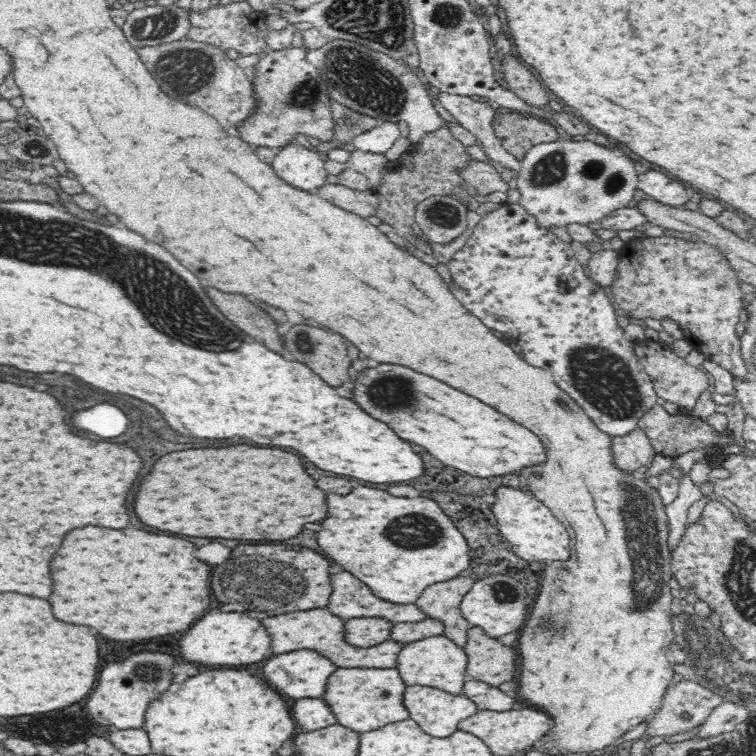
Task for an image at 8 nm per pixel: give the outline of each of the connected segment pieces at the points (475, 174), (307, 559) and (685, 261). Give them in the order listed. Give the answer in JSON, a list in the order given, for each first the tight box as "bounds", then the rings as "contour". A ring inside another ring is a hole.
[{"bounds":[459,160,513,194],"contour":[[[478,160],[472,161],[459,174],[480,194],[492,194],[493,192],[507,194],[508,191],[513,190],[511,184],[506,183],[492,165]]]},{"bounds":[210,544,332,616],"contour":[[[240,544],[232,550],[232,558],[228,558],[224,564],[214,568],[210,582],[212,582],[212,592],[216,600],[230,602],[221,608],[222,612],[242,613],[245,608],[241,604],[244,604],[252,610],[262,610],[276,616],[326,606],[332,594],[330,575],[330,560],[316,554],[314,550],[308,550],[308,548],[294,550],[294,548],[266,546],[266,544],[254,544],[254,546]],[[282,562],[288,562],[288,564],[282,564]],[[314,584],[320,586],[322,594],[316,594]]]},{"bounds":[609,236,749,378],"contour":[[[661,236],[628,241],[618,252],[616,276],[609,288],[614,302],[628,316],[644,320],[673,320],[682,330],[683,338],[694,345],[705,359],[716,362],[729,370],[736,378],[749,378],[748,369],[741,353],[741,340],[736,333],[736,324],[740,322],[740,312],[747,305],[747,296],[742,293],[740,283],[730,261],[715,246],[702,241],[692,243],[690,240]]]}]

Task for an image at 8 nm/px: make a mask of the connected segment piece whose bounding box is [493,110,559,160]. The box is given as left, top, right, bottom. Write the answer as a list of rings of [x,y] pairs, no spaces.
[[[509,110],[493,127],[502,146],[518,160],[534,145],[559,138],[555,127],[545,120]]]

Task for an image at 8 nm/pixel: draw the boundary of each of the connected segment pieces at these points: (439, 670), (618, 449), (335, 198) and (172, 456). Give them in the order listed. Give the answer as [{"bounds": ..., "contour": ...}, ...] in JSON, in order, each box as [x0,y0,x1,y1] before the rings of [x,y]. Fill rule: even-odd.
[{"bounds":[398,635,468,695],"contour":[[[434,635],[410,642],[398,654],[398,670],[407,686],[422,685],[441,688],[450,694],[462,695],[466,681],[468,664],[467,654],[463,647],[458,646],[447,636]]]},{"bounds":[612,426,657,471],"contour":[[[638,426],[624,436],[612,438],[612,455],[618,469],[636,471],[645,464],[652,463],[657,456],[648,435]]]},{"bounds":[316,183,378,219],"contour":[[[328,183],[320,186],[316,192],[332,204],[366,219],[368,216],[374,216],[378,208],[378,197],[370,187],[362,191],[340,183]]]},{"bounds":[134,444,326,540],"contour":[[[238,444],[238,446],[228,446],[228,448],[192,448],[192,450],[178,450],[178,452],[170,452],[166,456],[162,456],[156,464],[154,470],[142,480],[142,486],[136,494],[136,502],[134,502],[134,510],[138,514],[138,518],[158,530],[168,530],[168,532],[176,532],[176,534],[186,534],[186,536],[196,536],[196,538],[228,538],[228,540],[286,540],[292,536],[298,536],[302,532],[302,526],[306,522],[318,522],[326,518],[326,502],[324,502],[324,492],[320,492],[312,480],[310,474],[306,474],[306,468],[300,464],[300,458],[278,450],[278,448],[254,448],[254,446],[246,446],[246,444]],[[306,498],[314,498],[314,512],[310,512],[310,508],[306,508],[304,500]]]}]

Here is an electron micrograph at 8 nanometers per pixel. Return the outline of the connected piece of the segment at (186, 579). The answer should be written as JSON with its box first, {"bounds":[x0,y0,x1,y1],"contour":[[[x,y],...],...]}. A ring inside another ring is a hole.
{"bounds":[50,528,212,640],"contour":[[[78,528],[72,530],[62,548],[50,562],[54,578],[54,594],[50,604],[58,620],[70,624],[84,624],[96,628],[98,634],[110,640],[144,640],[188,630],[196,620],[200,620],[212,604],[210,598],[210,566],[194,556],[194,544],[184,538],[174,538],[166,534],[152,534],[144,530],[124,528]]]}

